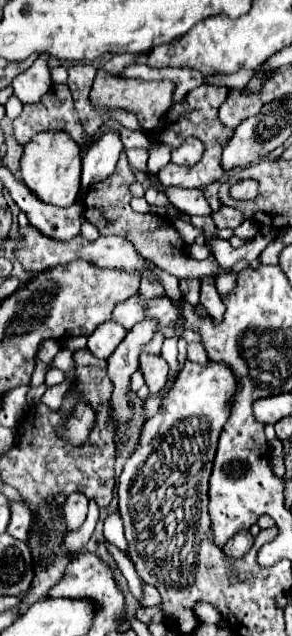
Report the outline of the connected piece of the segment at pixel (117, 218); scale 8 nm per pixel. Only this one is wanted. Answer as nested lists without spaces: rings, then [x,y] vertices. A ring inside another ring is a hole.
[[[122,155],[118,165],[116,165],[116,171],[108,179],[104,179],[102,183],[94,185],[94,189],[88,189],[88,195],[84,199],[84,207],[86,207],[84,217],[100,229],[100,235],[124,235],[126,239],[130,239],[134,243],[138,253],[142,253],[146,259],[156,263],[162,271],[166,271],[166,273],[170,273],[178,279],[200,279],[204,275],[216,277],[218,269],[220,269],[216,259],[210,256],[205,260],[201,260],[201,262],[190,261],[188,255],[184,253],[186,243],[184,243],[180,231],[174,225],[166,223],[158,215],[132,211],[132,207],[130,207],[132,193],[128,189],[128,185],[132,181],[134,181],[134,175],[130,171],[130,165],[128,165],[126,157]]]

